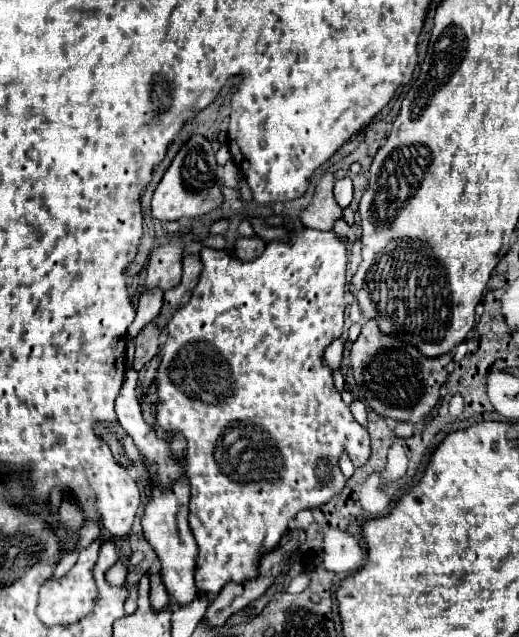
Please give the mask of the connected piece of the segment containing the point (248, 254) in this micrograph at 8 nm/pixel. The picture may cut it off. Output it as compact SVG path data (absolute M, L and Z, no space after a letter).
M252 236L252 238L238 238L234 242L234 256L248 262L248 260L254 260L258 258L262 252L264 252L264 240L260 240L258 236Z

